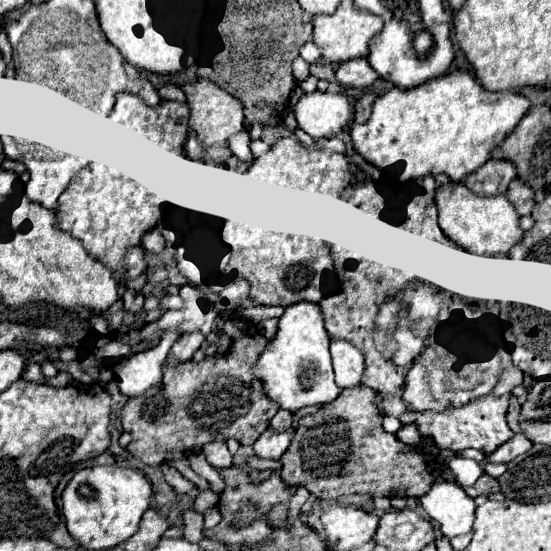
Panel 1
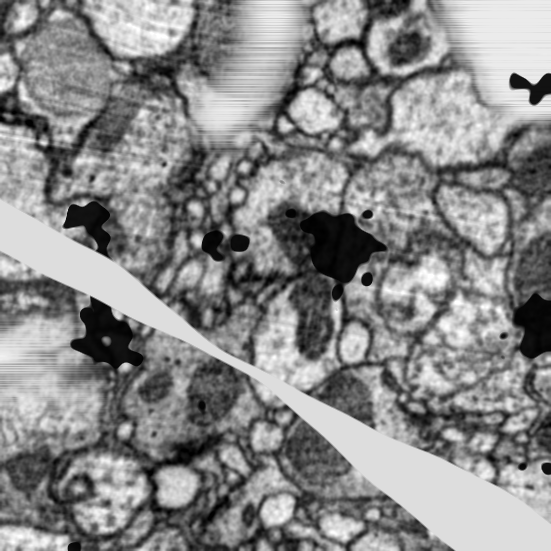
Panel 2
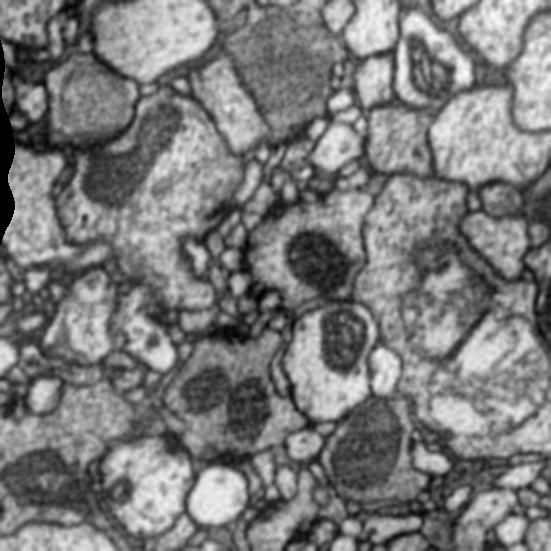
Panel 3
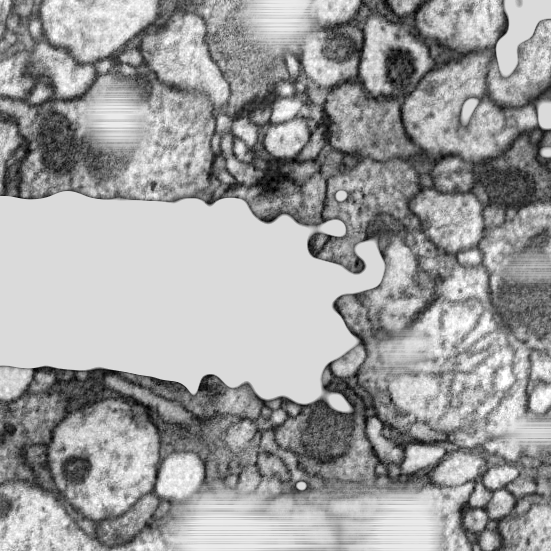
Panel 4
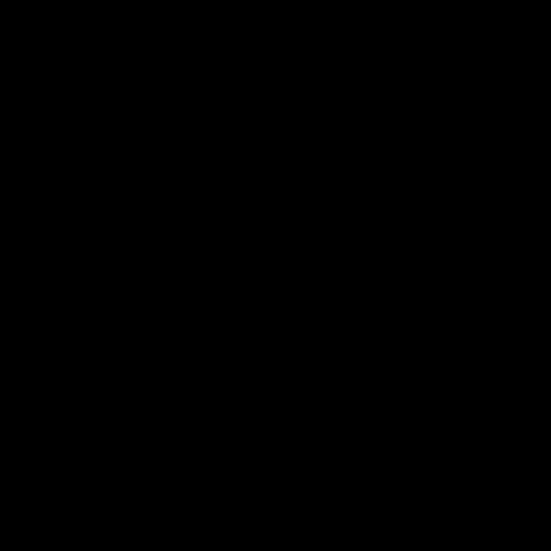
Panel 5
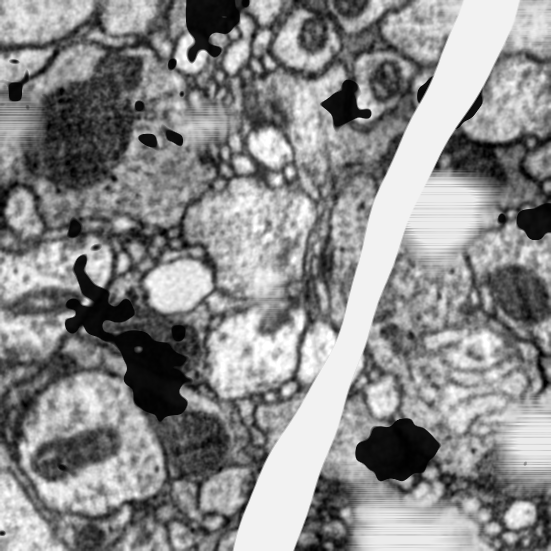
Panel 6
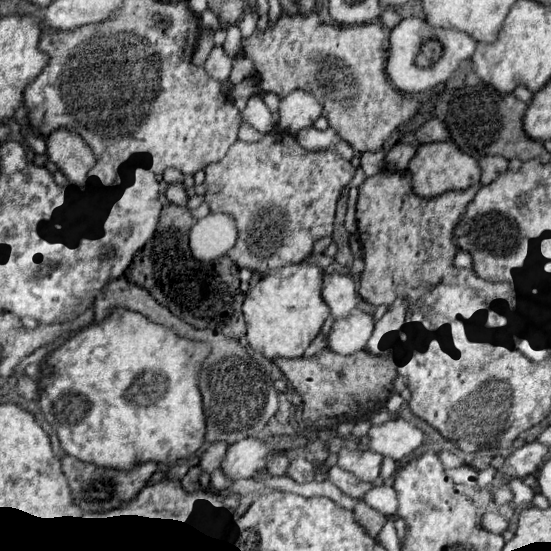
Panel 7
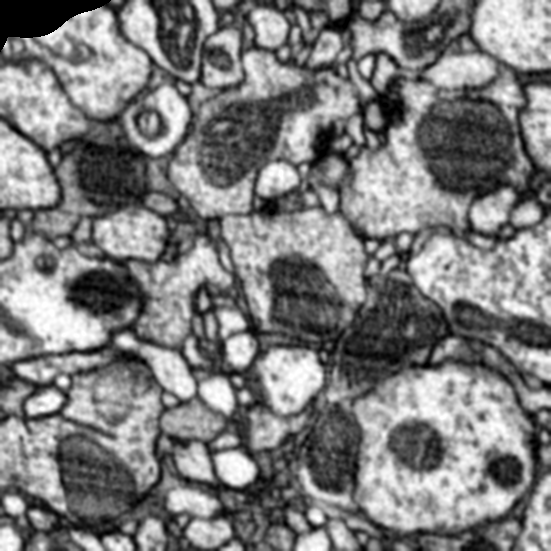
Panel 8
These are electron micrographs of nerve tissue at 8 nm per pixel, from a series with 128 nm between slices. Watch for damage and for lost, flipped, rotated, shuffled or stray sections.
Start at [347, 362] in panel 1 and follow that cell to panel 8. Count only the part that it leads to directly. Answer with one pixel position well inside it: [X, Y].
[238, 351]

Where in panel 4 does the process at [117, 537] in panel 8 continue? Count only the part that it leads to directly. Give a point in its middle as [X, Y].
[497, 477]

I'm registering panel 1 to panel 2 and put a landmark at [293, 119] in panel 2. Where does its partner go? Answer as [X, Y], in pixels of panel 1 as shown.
[289, 119]

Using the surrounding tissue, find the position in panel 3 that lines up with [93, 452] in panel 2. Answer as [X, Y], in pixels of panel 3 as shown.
[140, 457]

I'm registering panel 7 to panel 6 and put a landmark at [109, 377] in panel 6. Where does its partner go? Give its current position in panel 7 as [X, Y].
[150, 334]

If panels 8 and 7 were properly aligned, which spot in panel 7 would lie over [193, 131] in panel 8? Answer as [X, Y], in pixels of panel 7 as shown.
[377, 66]

